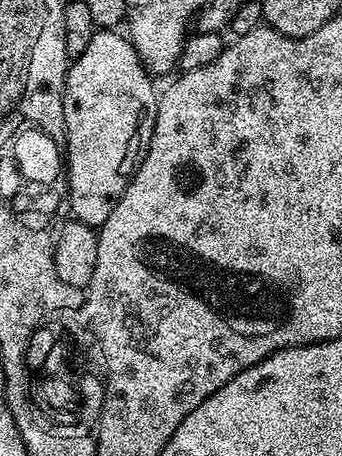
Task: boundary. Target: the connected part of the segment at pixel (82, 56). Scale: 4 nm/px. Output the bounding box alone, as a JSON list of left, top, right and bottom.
[64,29,158,227]

